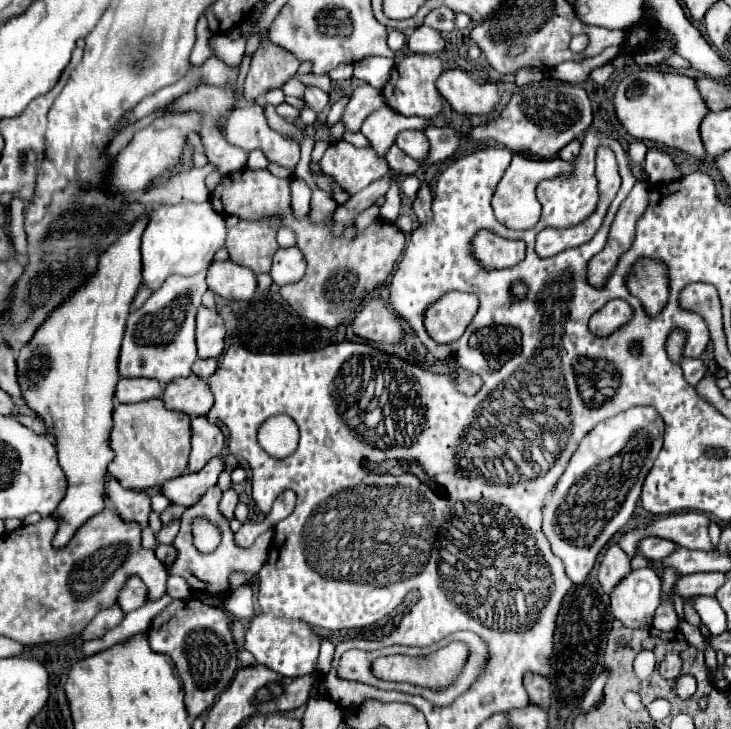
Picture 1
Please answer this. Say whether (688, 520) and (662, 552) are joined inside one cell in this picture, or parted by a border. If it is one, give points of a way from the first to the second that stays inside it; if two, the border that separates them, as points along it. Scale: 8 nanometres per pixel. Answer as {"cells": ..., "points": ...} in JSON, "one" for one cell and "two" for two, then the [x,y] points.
{"cells":"two","points":[[638,554],[639,542],[642,540],[642,538],[647,538],[650,536],[662,537],[663,539],[674,541],[675,543],[677,543],[678,546]]}

